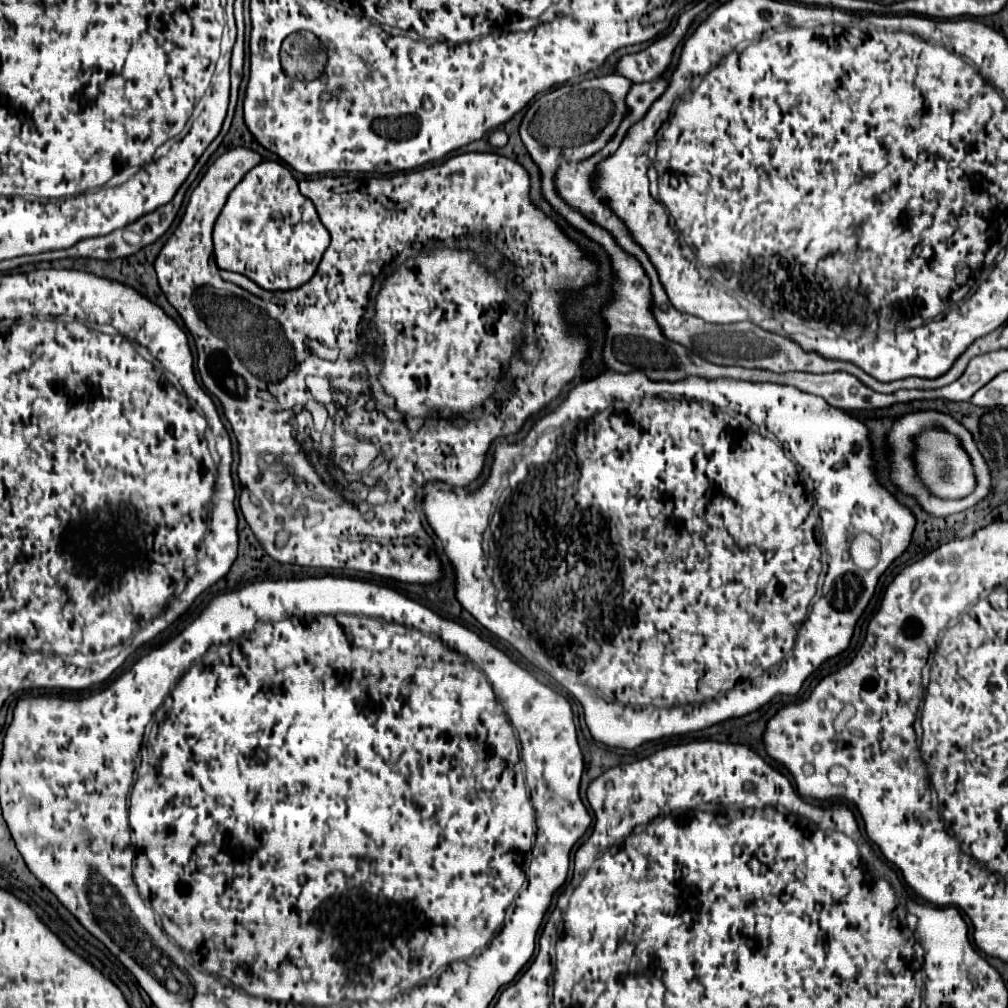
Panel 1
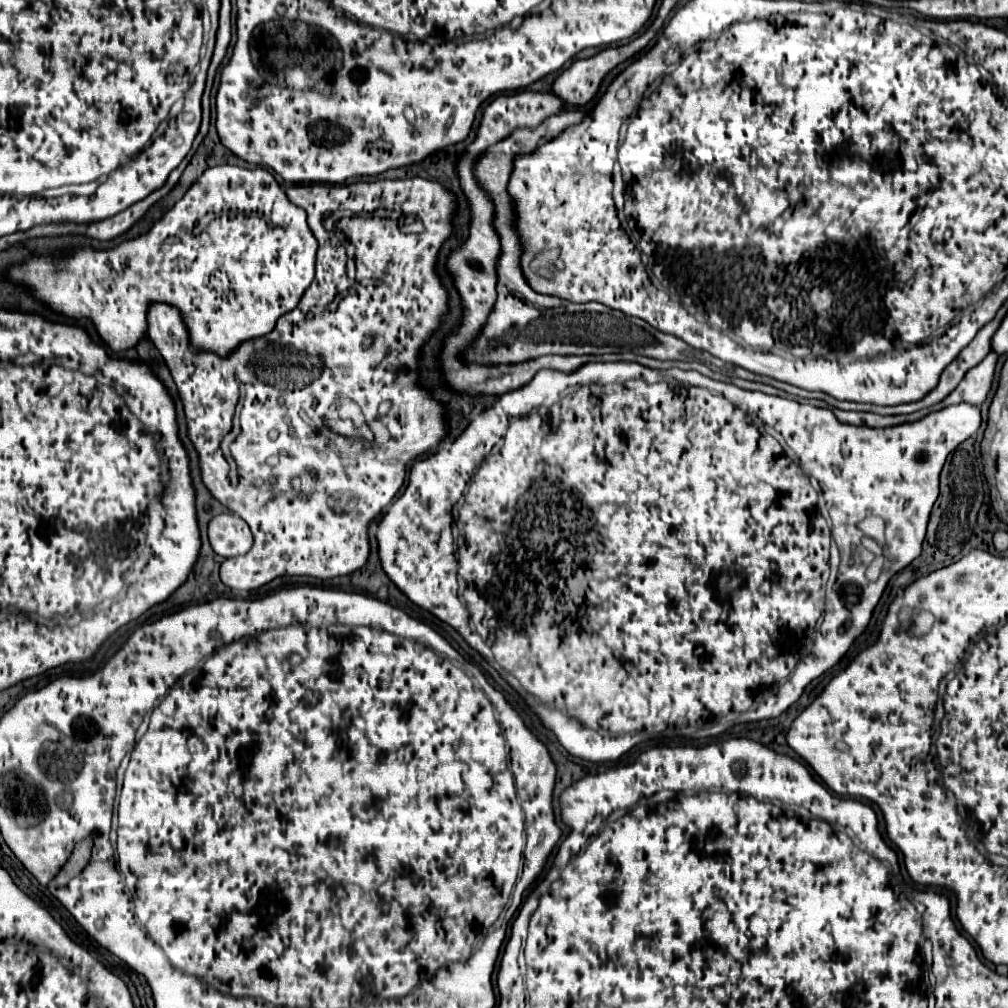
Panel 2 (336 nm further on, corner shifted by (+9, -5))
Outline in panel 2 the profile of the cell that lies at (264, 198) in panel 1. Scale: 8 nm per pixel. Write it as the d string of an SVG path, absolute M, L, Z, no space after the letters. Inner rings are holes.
M218 165L218 167L206 169L202 173L202 177L198 177L198 181L186 191L186 195L150 229L150 233L146 233L146 235L142 235L138 239L126 241L126 243L122 243L122 245L118 245L114 249L108 249L108 251L94 251L90 247L76 249L72 257L64 257L62 261L52 261L48 257L34 257L34 259L28 259L22 265L12 267L10 269L10 279L32 287L34 295L38 299L46 301L54 311L60 311L60 313L64 313L68 317L74 317L74 319L82 319L82 317L92 319L92 323L96 325L96 329L100 331L104 341L114 351L124 351L128 347L134 347L146 335L148 301L164 301L168 305L178 307L184 313L184 323L188 325L194 349L208 349L208 351L220 353L224 357L224 353L232 351L242 341L254 339L254 337L262 337L262 335L270 333L274 329L278 317L282 317L284 313L292 311L300 303L304 291L308 289L308 285L314 279L316 249L318 249L318 243L316 243L316 237L312 235L308 223L306 223L306 213L300 207L296 207L296 205L292 205L288 201L284 189L278 185L278 181L272 177L272 173L268 173L266 169L260 169L260 167L244 169L244 167L236 167L236 165Z

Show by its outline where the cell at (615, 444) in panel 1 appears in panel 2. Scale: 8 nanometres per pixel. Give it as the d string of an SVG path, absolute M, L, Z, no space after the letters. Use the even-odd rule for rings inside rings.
M620 361L620 363L588 363L588 365L582 365L576 373L570 373L570 375L568 375L568 373L556 373L556 371L538 371L538 373L536 373L536 379L534 379L532 383L528 383L528 385L524 385L524 387L520 389L495 396L502 397L496 397L496 401L485 401L488 407L480 417L467 416L469 420L468 429L465 429L460 437L454 440L445 440L440 444L436 453L428 455L426 459L420 459L420 461L410 469L410 479L408 479L406 491L388 507L388 511L384 513L384 517L382 517L380 523L378 523L378 533L376 533L376 537L378 537L378 553L380 553L380 561L382 561L382 567L384 567L386 575L396 583L396 587L398 587L412 603L416 603L416 605L422 607L422 609L428 609L432 615L436 615L436 617L442 619L444 623L452 625L452 627L454 627L454 629L456 629L476 651L482 649L480 643L488 643L490 649L492 649L492 653L494 653L494 657L496 657L496 661L498 661L504 669L508 669L512 675L516 675L518 681L520 681L520 685L522 685L528 693L536 695L544 705L550 705L548 711L546 711L546 709L544 709L544 711L536 711L536 713L540 715L542 723L544 723L548 729L552 729L552 731L556 733L558 741L562 743L562 747L564 747L570 755L580 757L580 759L586 759L586 761L616 761L620 758L620 755L624 755L626 751L630 751L634 745L638 745L640 741L650 739L650 737L658 737L658 735L664 735L664 737L712 737L712 735L724 733L724 731L726 731L728 727L732 727L732 725L760 721L760 719L770 719L770 717L778 717L782 711L786 711L786 709L802 695L804 687L806 687L812 679L816 679L816 677L820 677L822 673L826 673L830 667L834 667L834 665L844 657L844 653L850 649L850 645L854 643L854 639L866 629L866 625L868 625L868 621L870 621L870 617L872 617L872 611L874 611L878 599L882 597L882 591L884 591L884 587L888 585L890 577L892 577L894 573L902 571L904 567L908 567L908 565L920 555L920 551L922 551L922 541L924 541L924 533L926 533L926 523L928 523L932 505L934 505L934 501L936 501L936 497L938 497L938 477L940 477L942 465L944 465L948 453L952 453L964 439L972 437L972 435L980 429L980 425L982 425L980 405L962 401L962 403L958 403L958 405L950 405L950 407L946 407L946 409L934 411L934 413L930 413L930 415L926 415L926 417L922 417L920 421L914 421L914 423L902 423L902 425L894 425L894 427L886 427L886 429L872 429L872 427L868 427L868 425L856 426L848 423L840 423L840 421L836 419L836 415L834 415L830 409L820 409L820 407L812 407L812 405L802 405L802 403L796 403L796 401L790 401L790 399L782 399L782 397L774 397L774 395L766 395L766 393L760 393L760 391L744 391L744 389L738 389L738 387L734 387L734 385L730 385L730 383L712 381L712 379L700 375L698 371L668 369L668 371L662 371L662 373L660 373L660 371L642 367L640 363L628 363L628 361ZM654 375L660 375L658 381L656 381ZM690 397L692 397L692 405L688 405L688 399L690 399ZM772 433L780 433L780 435L784 437L788 449L792 451L792 457L788 457L786 445L784 445L782 441L776 441L776 437L774 437ZM548 437L552 437L552 441L556 441L556 445L552 445L552 457L548 457L548 461L552 461L552 465L556 465L556 469L560 469L560 477L556 477L556 485L552 485L552 481L548 481L548 485L544 485L544 489L536 489L536 493L532 493L532 497L528 497L528 501L524 501L524 497L520 497L520 501L512 501L516 495L528 495L528 491L534 491L534 479L544 479L544 451L548 451ZM492 447L494 447L494 449L492 449ZM490 451L492 451L492 453L490 453ZM486 455L488 455L488 457L486 457ZM480 459L484 459L484 461L480 463ZM792 459L796 459L796 461L792 461ZM478 465L480 465L480 469L476 469ZM474 471L476 471L476 473L474 473ZM472 473L474 473L474 475L472 475ZM468 477L472 477L472 479L470 479L470 491L468 491L468 495L466 495L466 503L464 503L464 507L462 507L462 511L460 511L460 517L458 517L458 523L456 523L456 525L458 525L458 533L460 533L460 541L456 541L456 545L458 545L458 553L456 553L456 551L454 551L454 539L452 539L452 521L454 521L454 517L452 517L452 507L454 507L454 503L462 497L464 487L466 487L464 481L468 481ZM810 477L814 477L814 479L818 481L818 485L820 485L820 489L822 489L822 495L824 495L824 501L826 501L826 509L828 509L828 515L830 515L832 525L834 525L834 539L836 539L836 543L838 543L838 547L840 547L840 553L842 553L840 566L830 566L832 570L837 570L838 579L836 579L836 583L832 585L832 591L828 591L828 593L826 593L826 581L828 581L828 571L830 571L830 567L828 567L830 527L828 527L828 521L824 521L824 517L822 517L820 511L818 511L818 499L816 499L818 495L816 495L816 491L812 489L810 481L808 481ZM786 479L788 479L788 481L786 481ZM868 515L878 515L878 517L882 517L884 523L886 523L886 549L884 549L884 561L886 561L886 563L884 563L884 567L882 567L880 577L878 577L874 583L866 581L866 577L864 577L868 559L866 559L866 557L860 559L858 551L854 551L854 549L860 547L860 541L858 541L860 529L858 529L856 525L858 525L864 517L868 517ZM524 525L526 525L526 527L524 527ZM524 529L528 531L528 553L526 553L526 547L524 547ZM526 555L528 555L528 557L526 557ZM456 559L460 561L460 569L458 569L458 561L456 561ZM456 569L458 569L460 577L466 581L466 591L464 591L464 601L466 601L466 603L462 603L460 597L458 597L458 579L456 579L458 573L456 573ZM822 611L826 611L826 617L824 617L824 621L818 625L818 619L820 619ZM470 621L474 621L474 631L472 631ZM512 625L514 625L514 627L512 627ZM476 635L478 635L480 639L478 639ZM482 639L484 639L484 641L482 641ZM600 731L602 731L602 733L600 733Z

